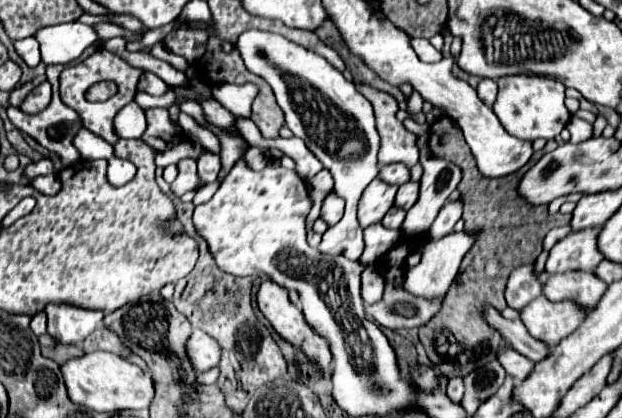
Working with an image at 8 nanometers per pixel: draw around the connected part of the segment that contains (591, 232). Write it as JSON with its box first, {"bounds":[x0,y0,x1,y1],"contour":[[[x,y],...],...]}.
{"bounds":[546,227,604,273],"contour":[[[600,227],[572,231],[568,237],[558,241],[548,255],[546,273],[564,273],[564,271],[594,271],[596,265],[604,259],[596,249],[596,237]]]}

